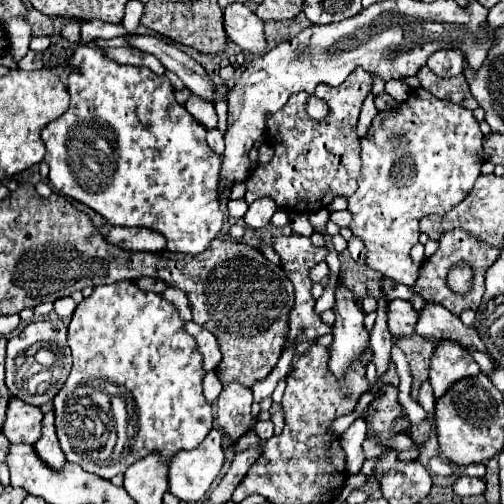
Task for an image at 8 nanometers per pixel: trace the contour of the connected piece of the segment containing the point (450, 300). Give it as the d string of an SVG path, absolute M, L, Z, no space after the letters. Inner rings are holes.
M460 228L450 230L450 232L444 232L440 236L438 244L440 244L438 250L430 258L426 258L422 262L420 272L418 272L418 280L412 286L412 290L416 294L420 294L428 304L440 304L440 306L444 306L446 310L450 310L456 316L460 316L464 310L476 310L480 306L480 300L482 300L482 294L484 294L484 274L494 264L494 260L500 256L502 250L500 248L494 248L494 246L488 246L486 242L478 240L476 236L472 236L470 232L460 230ZM458 262L468 262L472 266L472 270L474 270L474 286L472 286L472 292L468 292L464 296L458 296L458 294L450 292L448 286L446 286L446 274L448 274L450 266L454 266Z

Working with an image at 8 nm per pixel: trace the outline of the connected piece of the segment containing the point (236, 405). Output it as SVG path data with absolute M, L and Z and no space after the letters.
M230 382L218 396L218 426L230 436L230 440L238 440L248 430L254 428L254 416L250 412L252 406L252 390Z

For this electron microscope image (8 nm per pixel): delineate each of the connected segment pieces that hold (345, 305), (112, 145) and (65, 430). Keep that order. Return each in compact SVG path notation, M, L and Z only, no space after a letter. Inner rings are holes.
M340 276L334 288L334 314L336 322L332 326L334 342L330 346L330 370L338 374L338 378L344 378L344 370L348 370L348 362L358 360L360 354L368 348L368 332L364 328L364 314L356 302L356 296L352 290L348 290Z
M80 44L72 56L68 92L72 98L70 108L42 130L50 184L62 196L72 196L98 212L112 226L140 226L162 234L166 238L164 250L168 252L204 252L222 230L224 220L216 190L220 156L208 148L206 130L176 102L170 80L152 74L148 68L118 64L106 58L98 46Z
M132 280L98 286L90 298L76 306L67 332L74 366L66 384L52 400L56 434L68 462L76 462L86 472L110 480L152 452L158 452L162 460L170 460L180 450L196 448L208 436L214 428L214 414L212 404L202 394L206 370L202 368L198 344L194 336L186 334L184 324L178 310L162 294L144 292ZM106 392L110 394L110 406L102 406L102 394Z

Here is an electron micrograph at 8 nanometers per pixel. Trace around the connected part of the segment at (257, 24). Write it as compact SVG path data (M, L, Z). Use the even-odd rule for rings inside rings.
M235 2L224 10L224 30L244 52L262 54L266 50L264 22L244 4Z

